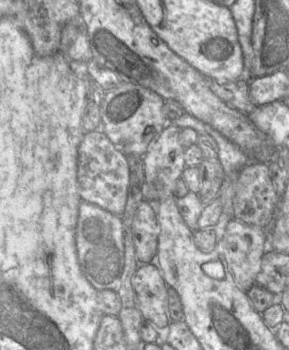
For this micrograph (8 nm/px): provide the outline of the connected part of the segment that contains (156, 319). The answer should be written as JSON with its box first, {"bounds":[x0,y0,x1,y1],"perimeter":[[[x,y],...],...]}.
{"bounds":[132,263,170,330],"perimeter":[[[150,263],[139,264],[133,278],[132,286],[135,292],[136,305],[144,320],[149,320],[158,330],[167,328],[170,324],[168,315],[168,288],[160,269]]]}

